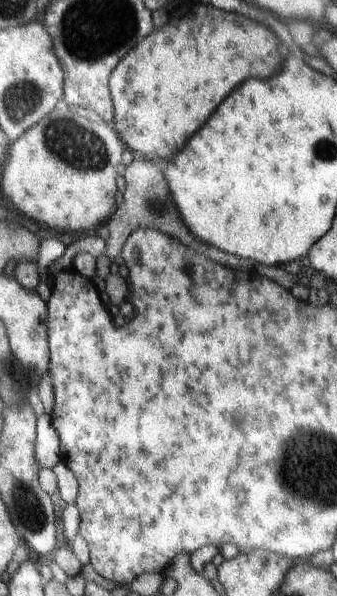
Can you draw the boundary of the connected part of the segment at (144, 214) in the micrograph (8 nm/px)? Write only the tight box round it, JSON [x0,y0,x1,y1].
[106,159,256,271]

